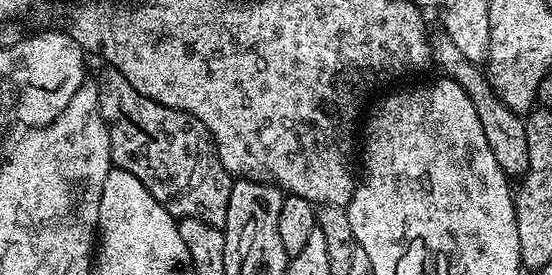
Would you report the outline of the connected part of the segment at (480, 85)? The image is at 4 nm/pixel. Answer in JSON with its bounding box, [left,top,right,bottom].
[432,33,528,177]

